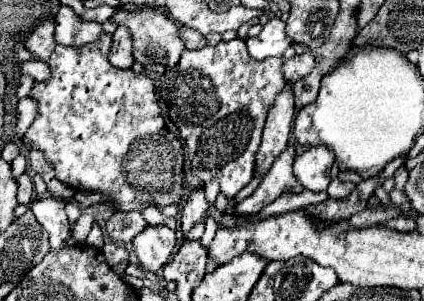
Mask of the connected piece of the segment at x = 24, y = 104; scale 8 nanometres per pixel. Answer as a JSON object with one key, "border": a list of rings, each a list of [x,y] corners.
{"border":[[[23,97],[17,104],[17,126],[16,136],[22,141],[23,133],[26,132],[27,127],[33,123],[37,115],[37,103],[30,97]]]}

